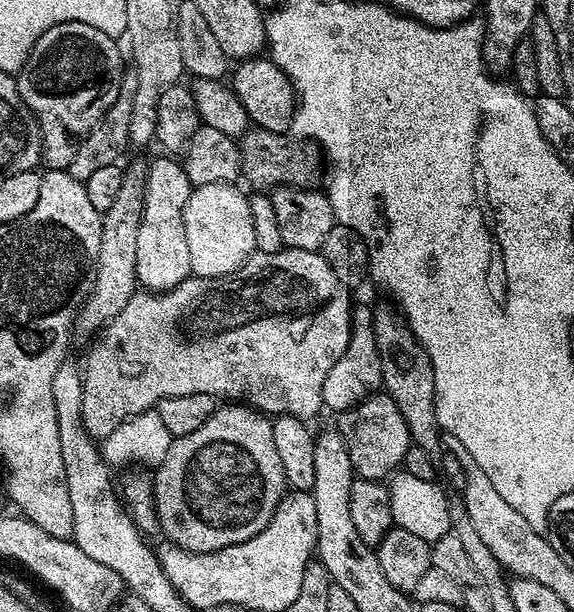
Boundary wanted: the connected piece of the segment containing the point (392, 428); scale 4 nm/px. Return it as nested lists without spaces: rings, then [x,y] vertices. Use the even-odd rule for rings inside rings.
[[[375,393],[369,399],[349,407],[337,416],[336,430],[341,433],[352,469],[359,479],[385,480],[405,464],[406,454],[411,447],[408,421],[400,413],[400,405],[385,393]]]

